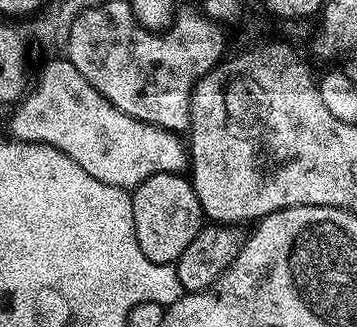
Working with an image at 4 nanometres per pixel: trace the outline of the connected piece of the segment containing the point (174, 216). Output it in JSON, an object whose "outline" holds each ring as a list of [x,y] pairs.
{"outline":[[[158,173],[135,186],[131,193],[131,219],[135,239],[145,259],[158,265],[178,261],[181,251],[193,243],[205,224],[203,208],[190,180],[177,173]]]}

